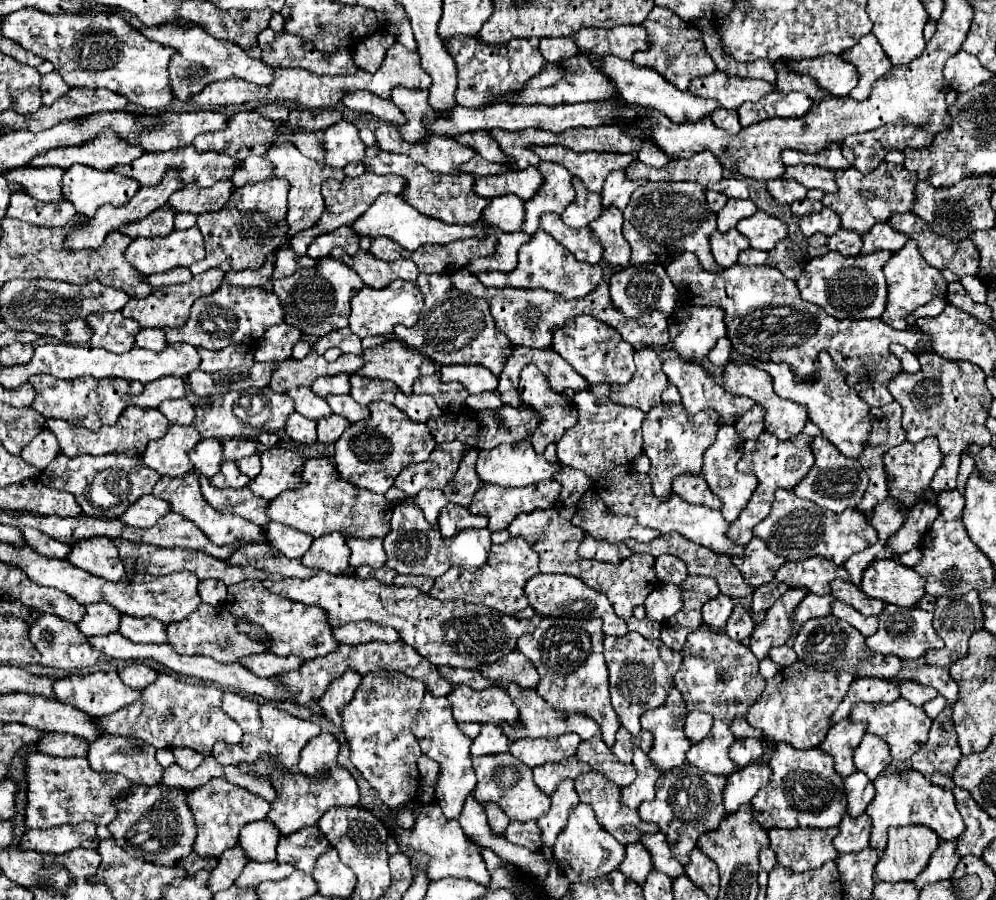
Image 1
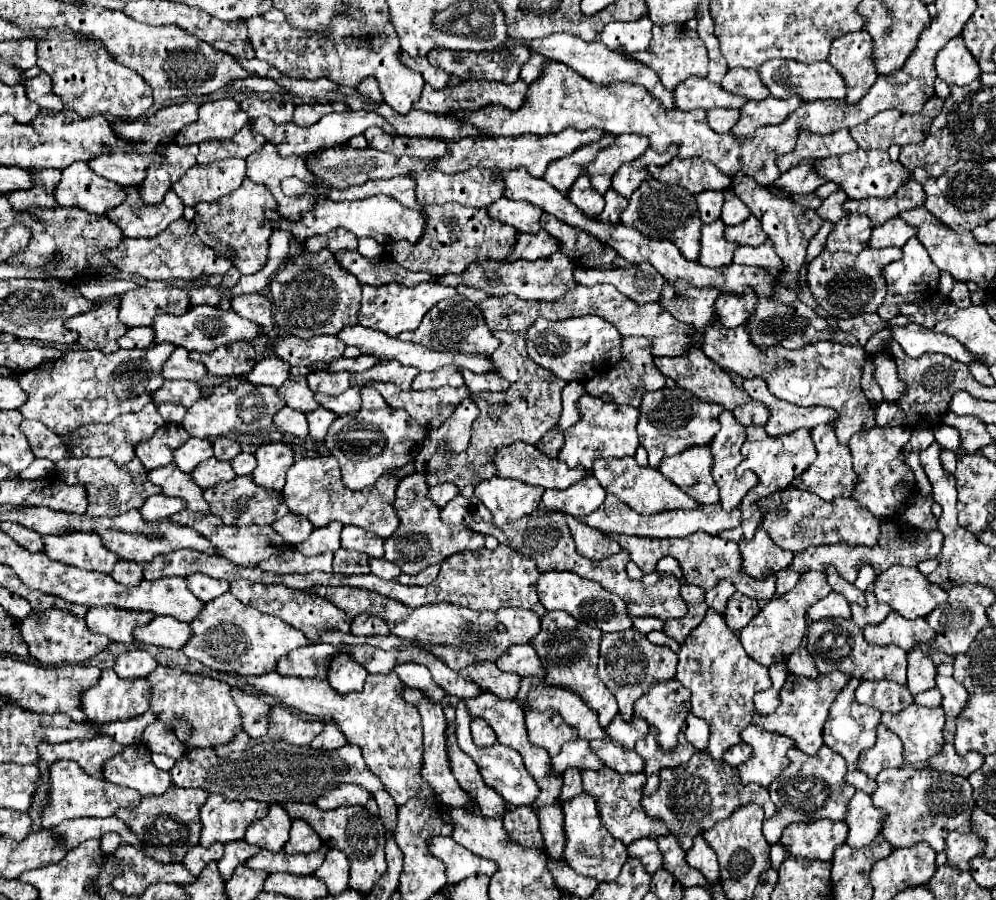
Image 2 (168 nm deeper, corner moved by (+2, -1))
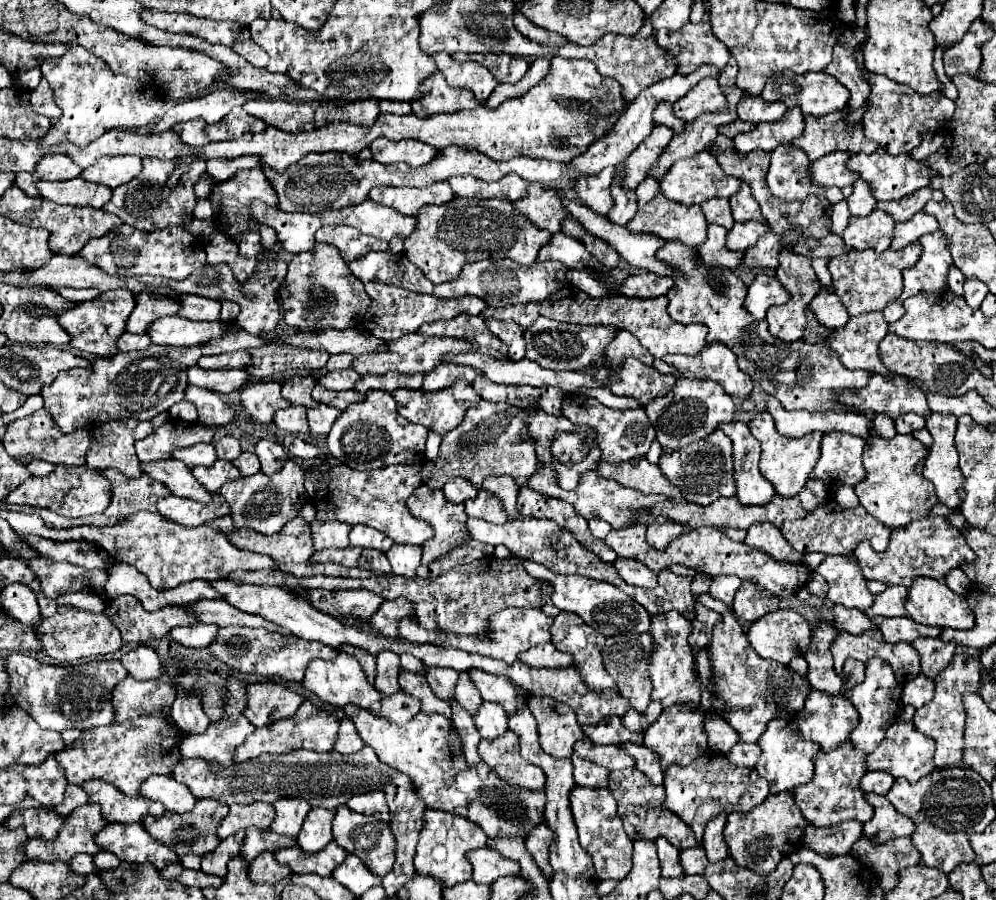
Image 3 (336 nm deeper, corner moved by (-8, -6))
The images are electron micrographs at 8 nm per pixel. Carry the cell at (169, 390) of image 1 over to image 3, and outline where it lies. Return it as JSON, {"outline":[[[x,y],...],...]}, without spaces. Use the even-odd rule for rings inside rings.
{"outline":[[[187,386],[185,398],[193,406],[197,406],[199,420],[203,424],[223,426],[223,424],[229,424],[233,420],[231,408],[221,402],[217,392],[211,392],[211,390],[205,390],[205,388],[197,388],[197,386]]]}

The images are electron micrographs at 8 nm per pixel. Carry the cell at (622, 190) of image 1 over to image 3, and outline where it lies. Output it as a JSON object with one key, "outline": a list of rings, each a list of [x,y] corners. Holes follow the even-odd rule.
{"outline":[[[737,86],[725,88],[723,92],[727,96],[727,102],[729,102],[731,110],[729,112],[721,112],[721,114],[703,114],[701,118],[689,122],[687,128],[685,128],[685,134],[673,136],[673,140],[669,142],[665,152],[659,156],[655,166],[649,170],[651,178],[655,178],[659,182],[677,160],[689,158],[689,156],[695,156],[695,154],[703,152],[713,142],[713,138],[717,136],[717,128],[721,124],[733,122],[737,118],[735,104],[745,96],[745,92],[737,90]]]}

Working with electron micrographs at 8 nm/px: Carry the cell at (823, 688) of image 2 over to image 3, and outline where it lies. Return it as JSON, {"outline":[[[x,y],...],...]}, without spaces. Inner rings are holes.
{"outline":[[[815,692],[815,704],[797,712],[795,722],[805,740],[817,742],[823,752],[833,752],[857,724],[857,710],[843,694]]]}

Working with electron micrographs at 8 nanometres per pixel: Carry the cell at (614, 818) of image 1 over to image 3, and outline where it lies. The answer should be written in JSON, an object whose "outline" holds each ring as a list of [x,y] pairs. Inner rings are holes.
{"outline":[[[637,768],[609,772],[607,788],[611,790],[611,794],[617,800],[617,814],[631,840],[655,840],[655,838],[663,836],[679,850],[699,846],[699,842],[693,836],[693,830],[689,830],[689,826],[685,826],[685,822],[681,822],[681,818],[677,818],[671,810],[667,810],[663,806],[663,798],[665,798],[663,786],[653,786],[649,782],[649,778],[643,772],[639,772]]]}

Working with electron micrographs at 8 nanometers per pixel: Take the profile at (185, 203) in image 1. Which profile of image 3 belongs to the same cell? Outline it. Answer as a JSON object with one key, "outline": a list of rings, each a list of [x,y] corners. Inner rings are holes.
{"outline":[[[201,174],[201,176],[199,176],[199,180],[195,182],[193,190],[195,190],[197,198],[209,198],[209,192],[213,190],[213,186],[215,186],[215,184],[217,184],[217,182],[215,182],[209,174]]]}

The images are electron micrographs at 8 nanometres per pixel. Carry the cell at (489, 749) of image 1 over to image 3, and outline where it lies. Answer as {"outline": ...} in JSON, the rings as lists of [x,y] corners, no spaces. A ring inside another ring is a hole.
{"outline":[[[483,702],[481,710],[475,714],[475,726],[485,740],[495,740],[503,736],[505,730],[505,710],[493,702]]]}

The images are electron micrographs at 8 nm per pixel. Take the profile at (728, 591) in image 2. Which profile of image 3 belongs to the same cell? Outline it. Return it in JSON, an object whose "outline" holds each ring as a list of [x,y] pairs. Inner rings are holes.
{"outline":[[[721,576],[721,578],[713,578],[709,594],[725,604],[731,604],[739,588],[741,588],[741,580],[737,576]]]}

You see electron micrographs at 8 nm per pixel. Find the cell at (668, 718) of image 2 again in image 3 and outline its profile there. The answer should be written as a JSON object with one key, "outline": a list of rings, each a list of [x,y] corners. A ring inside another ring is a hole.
{"outline":[[[665,612],[659,616],[651,616],[651,628],[649,632],[653,634],[655,640],[655,650],[651,654],[649,662],[649,676],[653,682],[653,692],[651,700],[661,702],[663,708],[669,708],[673,704],[685,704],[689,708],[699,706],[699,686],[691,676],[691,666],[693,666],[693,650],[687,644],[687,636],[691,632],[691,622],[683,618],[679,612]]]}

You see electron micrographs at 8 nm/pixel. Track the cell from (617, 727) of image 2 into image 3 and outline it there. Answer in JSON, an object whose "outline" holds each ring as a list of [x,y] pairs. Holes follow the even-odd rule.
{"outline":[[[651,702],[643,714],[637,714],[635,710],[629,710],[621,720],[623,720],[623,724],[625,724],[627,730],[645,734],[647,728],[649,728],[657,718],[659,718],[661,710],[663,710],[663,706],[661,706],[659,702]]]}

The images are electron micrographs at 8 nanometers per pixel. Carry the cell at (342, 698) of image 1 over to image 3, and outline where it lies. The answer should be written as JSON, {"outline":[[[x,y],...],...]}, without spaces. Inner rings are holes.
{"outline":[[[341,646],[341,650],[347,652],[347,654],[351,654],[353,658],[357,658],[357,662],[361,664],[367,680],[373,684],[375,682],[375,658],[371,654],[365,654],[365,650],[355,648],[355,646]]]}

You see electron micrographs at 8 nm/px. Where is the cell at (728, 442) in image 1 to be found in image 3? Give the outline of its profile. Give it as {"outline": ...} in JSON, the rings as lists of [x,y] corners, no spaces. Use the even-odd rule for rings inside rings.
{"outline":[[[729,422],[719,426],[733,442],[733,478],[737,484],[737,498],[743,506],[765,504],[773,498],[773,484],[759,472],[761,442],[751,434],[745,422]]]}

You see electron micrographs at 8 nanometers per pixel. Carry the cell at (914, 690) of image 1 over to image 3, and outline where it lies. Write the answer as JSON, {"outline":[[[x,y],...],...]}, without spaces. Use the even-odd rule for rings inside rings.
{"outline":[[[917,638],[913,648],[921,656],[921,674],[929,680],[935,680],[935,676],[951,662],[955,652],[955,644],[943,642],[941,638]]]}

